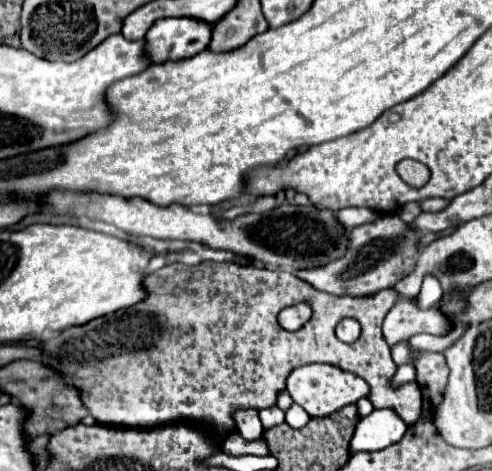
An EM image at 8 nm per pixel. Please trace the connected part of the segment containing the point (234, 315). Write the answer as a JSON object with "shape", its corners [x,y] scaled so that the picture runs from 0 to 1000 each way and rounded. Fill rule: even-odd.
{"shape":[[[360,556],[360,561],[343,561],[319,577],[307,577],[299,590],[295,590],[295,607],[303,616],[303,628],[287,641],[278,641],[274,650],[266,654],[254,654],[254,658],[238,658],[230,667],[217,667],[217,671],[205,671],[205,675],[193,675],[177,688],[165,688],[165,692],[148,692],[148,696],[136,696],[120,718],[108,718],[108,722],[91,722],[83,726],[83,739],[91,743],[87,752],[87,769],[100,769],[100,777],[116,790],[124,790],[136,807],[144,807],[144,815],[161,820],[169,828],[169,858],[177,858],[185,883],[201,896],[201,900],[217,900],[217,904],[250,904],[250,909],[303,909],[303,904],[323,904],[323,900],[356,900],[356,896],[368,896],[368,887],[384,892],[384,896],[404,896],[409,904],[425,904],[429,917],[437,921],[465,921],[478,913],[478,900],[474,900],[474,887],[470,879],[478,870],[490,870],[490,866],[526,866],[526,862],[559,862],[563,858],[563,837],[571,828],[583,824],[583,794],[591,794],[591,786],[600,786],[604,777],[616,777],[616,773],[628,773],[628,769],[669,769],[669,773],[681,773],[697,786],[709,786],[726,798],[734,798],[750,820],[750,837],[746,845],[754,849],[754,858],[762,866],[799,866],[819,892],[823,900],[839,900],[852,892],[852,879],[856,879],[856,828],[852,828],[852,815],[848,811],[827,811],[827,815],[815,815],[815,820],[799,820],[799,798],[807,790],[807,773],[795,764],[795,752],[791,752],[791,730],[787,722],[778,718],[778,705],[774,705],[774,688],[778,688],[778,675],[783,667],[803,650],[811,624],[807,616],[799,611],[787,611],[787,616],[770,616],[766,624],[754,624],[754,628],[730,628],[730,633],[673,633],[673,624],[640,624],[640,616],[632,616],[632,607],[624,607],[620,599],[608,599],[608,590],[600,590],[600,582],[583,577],[583,573],[539,573],[539,569],[522,569],[514,561],[506,565],[490,565],[490,561],[478,561],[478,556],[404,556],[396,565],[380,565],[372,556]],[[616,633],[632,633],[632,679],[604,705],[583,705],[567,692],[563,684],[563,667],[571,662],[571,654],[579,650],[591,650],[591,645],[608,645],[616,641]],[[701,671],[713,671],[722,675],[730,688],[734,688],[734,718],[717,730],[701,730],[701,726],[689,726],[689,718],[681,718],[681,692],[693,675]]]}

